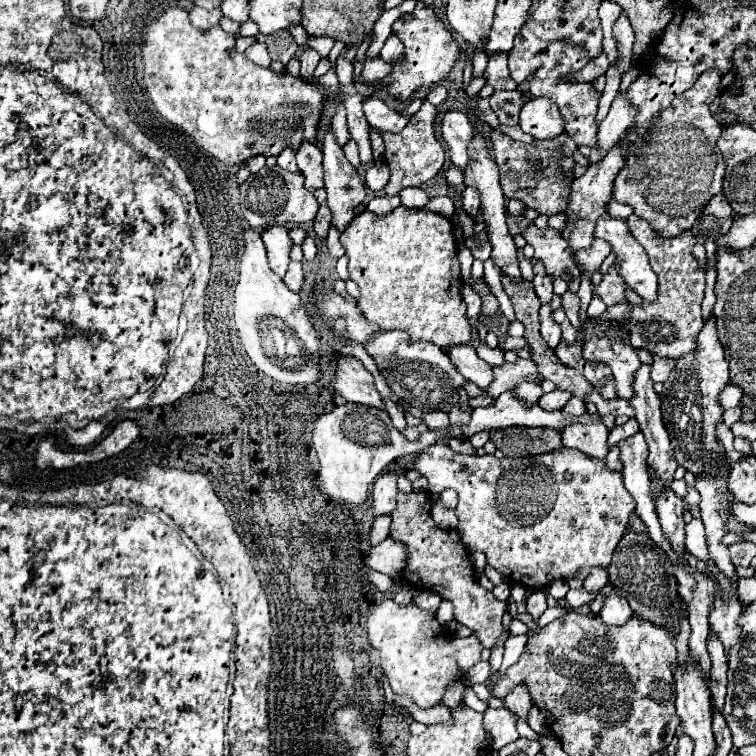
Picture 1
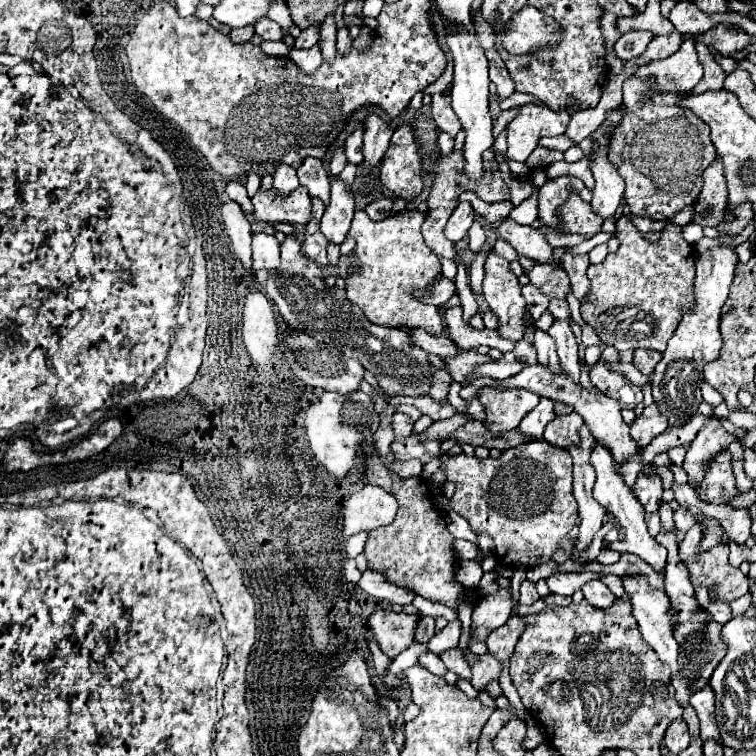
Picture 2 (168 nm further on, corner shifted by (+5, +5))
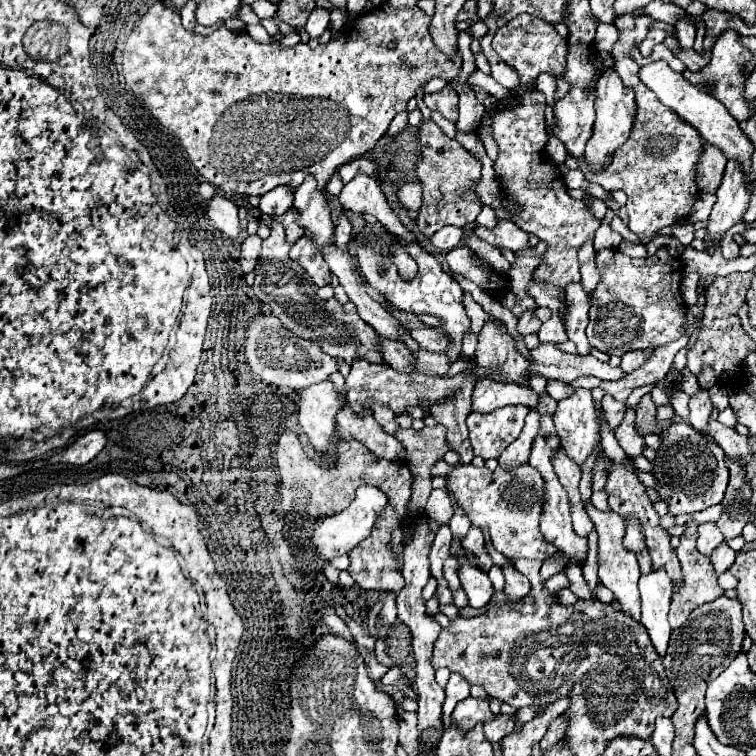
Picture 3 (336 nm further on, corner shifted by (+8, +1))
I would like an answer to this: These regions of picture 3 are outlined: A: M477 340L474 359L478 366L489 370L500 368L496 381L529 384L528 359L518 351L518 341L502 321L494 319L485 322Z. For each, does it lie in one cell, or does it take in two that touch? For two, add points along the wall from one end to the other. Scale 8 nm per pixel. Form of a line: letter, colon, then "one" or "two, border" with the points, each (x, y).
A: one

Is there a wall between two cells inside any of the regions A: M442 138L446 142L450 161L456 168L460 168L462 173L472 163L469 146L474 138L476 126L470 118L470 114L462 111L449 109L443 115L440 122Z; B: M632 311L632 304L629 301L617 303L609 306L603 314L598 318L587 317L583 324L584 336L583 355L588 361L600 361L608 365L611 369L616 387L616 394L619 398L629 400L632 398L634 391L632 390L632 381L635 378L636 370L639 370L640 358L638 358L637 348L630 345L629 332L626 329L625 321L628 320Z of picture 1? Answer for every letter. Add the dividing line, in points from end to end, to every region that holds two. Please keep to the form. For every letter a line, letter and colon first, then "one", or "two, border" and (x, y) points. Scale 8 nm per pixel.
A: one
B: one

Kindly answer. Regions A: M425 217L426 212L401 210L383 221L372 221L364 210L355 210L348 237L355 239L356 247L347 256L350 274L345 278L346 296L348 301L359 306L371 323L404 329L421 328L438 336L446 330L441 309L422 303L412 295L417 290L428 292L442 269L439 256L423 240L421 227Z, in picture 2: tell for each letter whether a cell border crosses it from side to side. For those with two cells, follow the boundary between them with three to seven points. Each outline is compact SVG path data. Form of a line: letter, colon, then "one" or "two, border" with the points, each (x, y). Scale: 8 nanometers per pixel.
A: one

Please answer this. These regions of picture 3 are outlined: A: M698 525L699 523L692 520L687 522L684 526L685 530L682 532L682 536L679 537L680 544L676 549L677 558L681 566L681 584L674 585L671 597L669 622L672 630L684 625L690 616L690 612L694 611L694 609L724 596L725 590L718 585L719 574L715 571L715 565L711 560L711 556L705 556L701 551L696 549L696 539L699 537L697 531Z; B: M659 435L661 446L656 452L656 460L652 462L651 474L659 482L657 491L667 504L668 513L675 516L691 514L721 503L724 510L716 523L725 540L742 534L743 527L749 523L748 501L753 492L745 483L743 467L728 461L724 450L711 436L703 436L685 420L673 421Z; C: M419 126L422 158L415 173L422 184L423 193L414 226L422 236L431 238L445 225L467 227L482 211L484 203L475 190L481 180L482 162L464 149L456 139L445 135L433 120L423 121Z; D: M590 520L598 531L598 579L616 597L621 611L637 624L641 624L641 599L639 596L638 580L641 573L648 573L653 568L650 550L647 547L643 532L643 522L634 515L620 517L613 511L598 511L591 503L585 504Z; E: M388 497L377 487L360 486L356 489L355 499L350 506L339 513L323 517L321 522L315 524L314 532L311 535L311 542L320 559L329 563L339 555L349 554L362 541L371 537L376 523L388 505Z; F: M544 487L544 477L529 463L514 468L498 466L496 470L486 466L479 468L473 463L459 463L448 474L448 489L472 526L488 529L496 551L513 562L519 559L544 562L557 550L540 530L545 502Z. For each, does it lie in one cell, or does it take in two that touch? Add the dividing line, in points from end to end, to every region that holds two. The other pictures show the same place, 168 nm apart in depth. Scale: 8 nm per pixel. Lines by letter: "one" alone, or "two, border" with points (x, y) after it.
A: one
B: two, border (727, 460), (728, 482), (721, 502)
C: one
D: two, border (625, 518), (625, 532), (622, 542), (635, 554), (641, 572)
E: one
F: one

